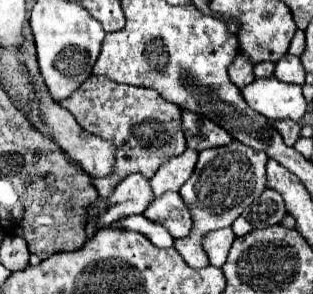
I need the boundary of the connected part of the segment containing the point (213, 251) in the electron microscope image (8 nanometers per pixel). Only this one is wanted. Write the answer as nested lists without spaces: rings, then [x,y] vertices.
[[[227,227],[227,229],[219,229],[219,231],[213,231],[213,233],[207,233],[203,237],[203,249],[209,257],[209,263],[213,267],[221,267],[225,261],[227,261],[227,253],[233,245],[233,231]]]

